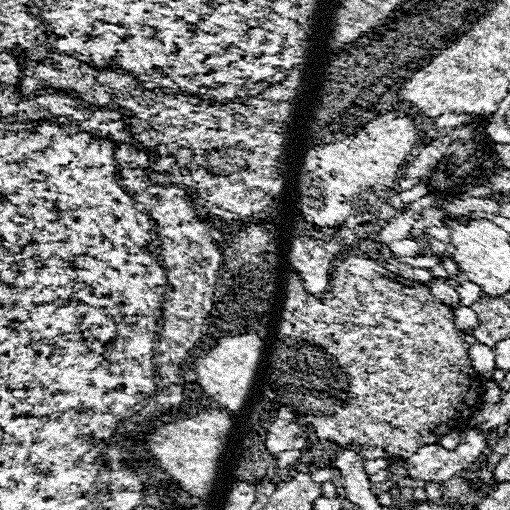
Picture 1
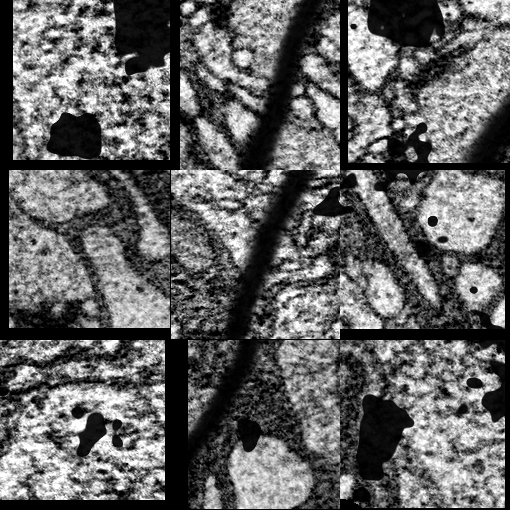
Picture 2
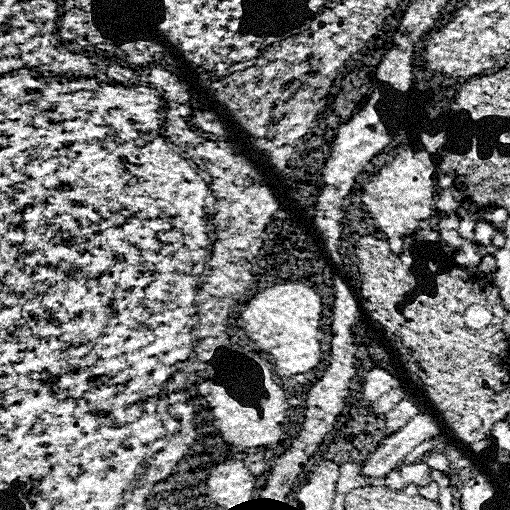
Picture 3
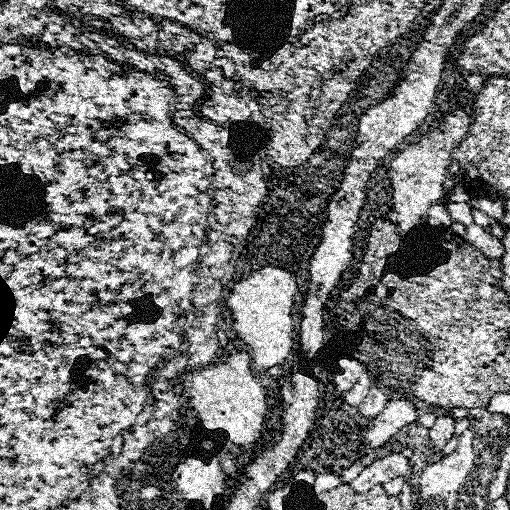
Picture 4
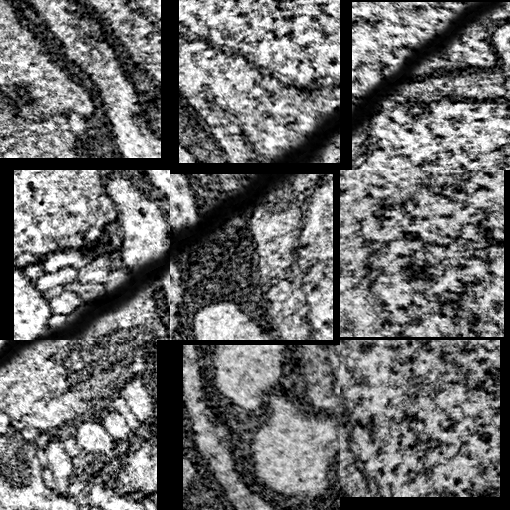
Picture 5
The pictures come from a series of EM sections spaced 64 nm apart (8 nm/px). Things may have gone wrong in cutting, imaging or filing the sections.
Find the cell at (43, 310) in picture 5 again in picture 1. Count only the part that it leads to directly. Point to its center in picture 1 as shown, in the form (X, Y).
(488, 258)

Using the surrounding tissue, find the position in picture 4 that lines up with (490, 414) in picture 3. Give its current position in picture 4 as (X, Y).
(491, 385)

